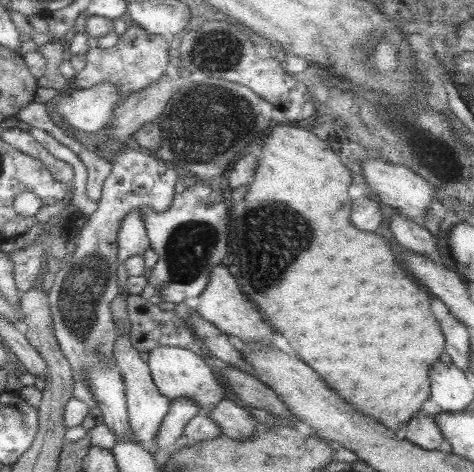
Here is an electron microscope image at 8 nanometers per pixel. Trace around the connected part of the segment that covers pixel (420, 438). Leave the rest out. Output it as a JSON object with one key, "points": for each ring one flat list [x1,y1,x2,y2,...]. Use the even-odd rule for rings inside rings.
{"points":[[418,411,418,415,414,415,406,423,406,437,404,439,426,449,426,451,446,449,444,447,444,435,440,433,436,421,424,411]]}

